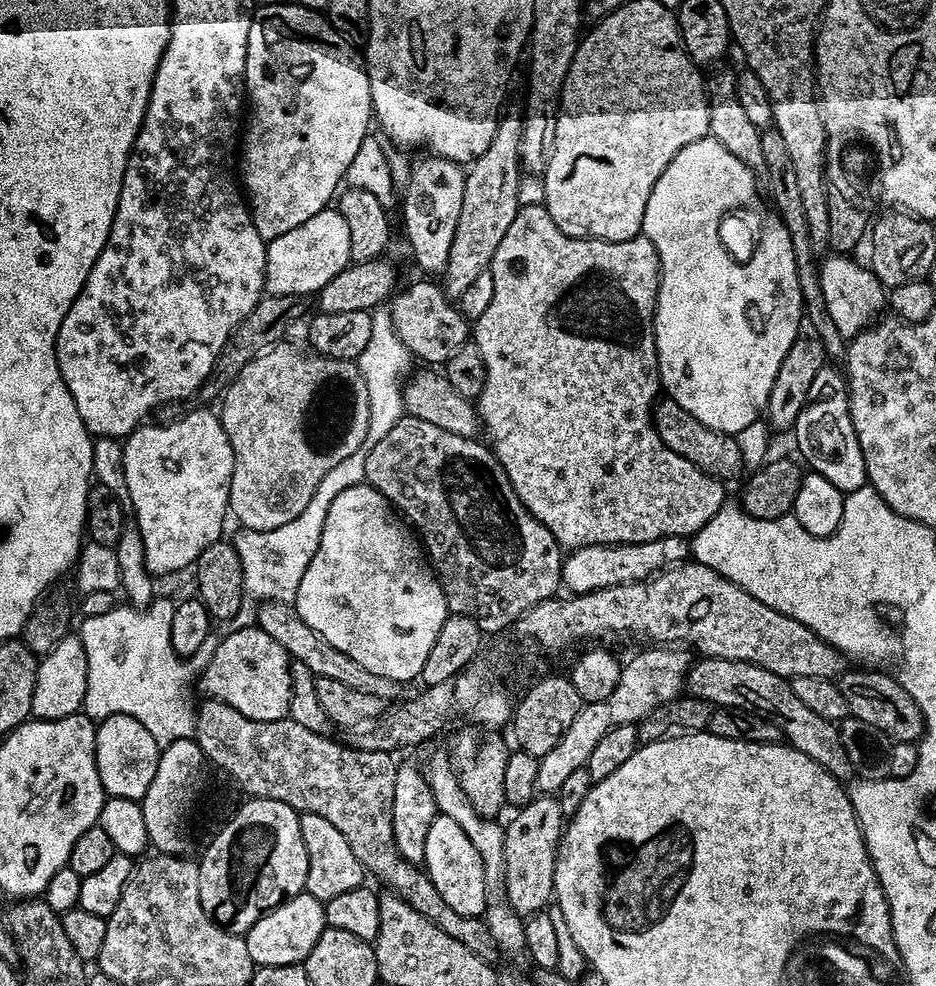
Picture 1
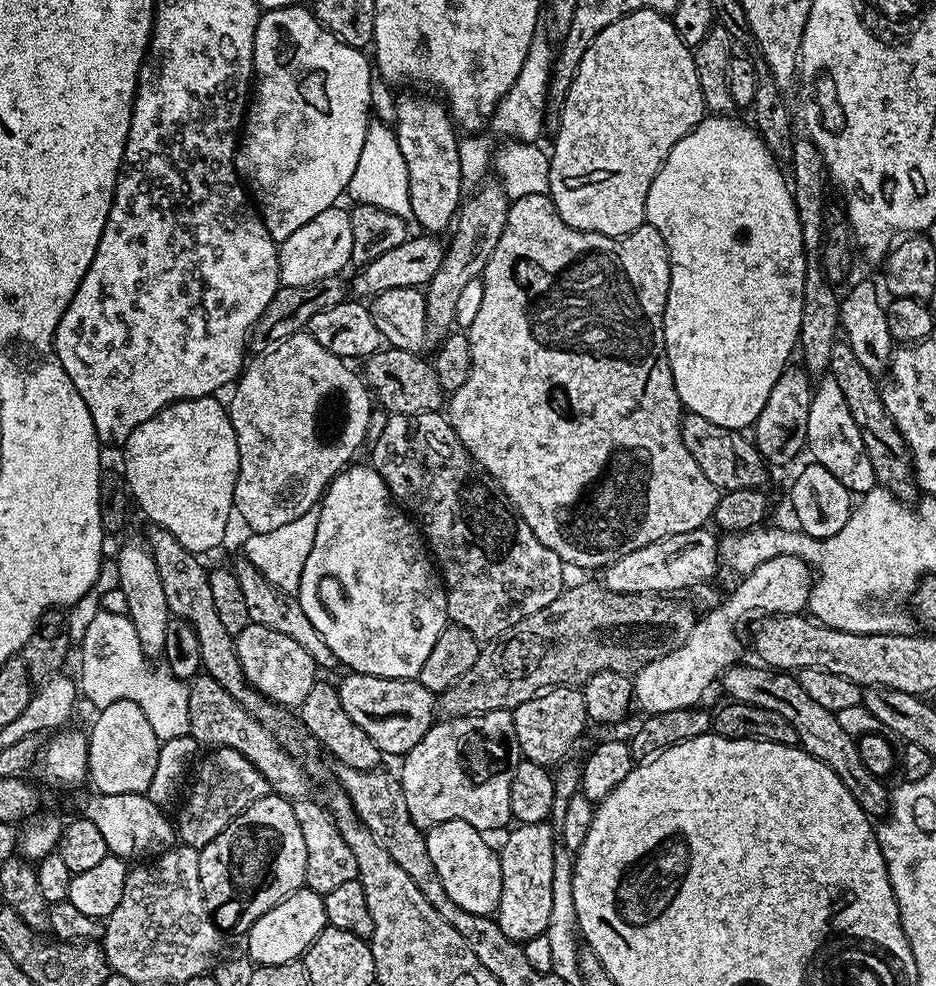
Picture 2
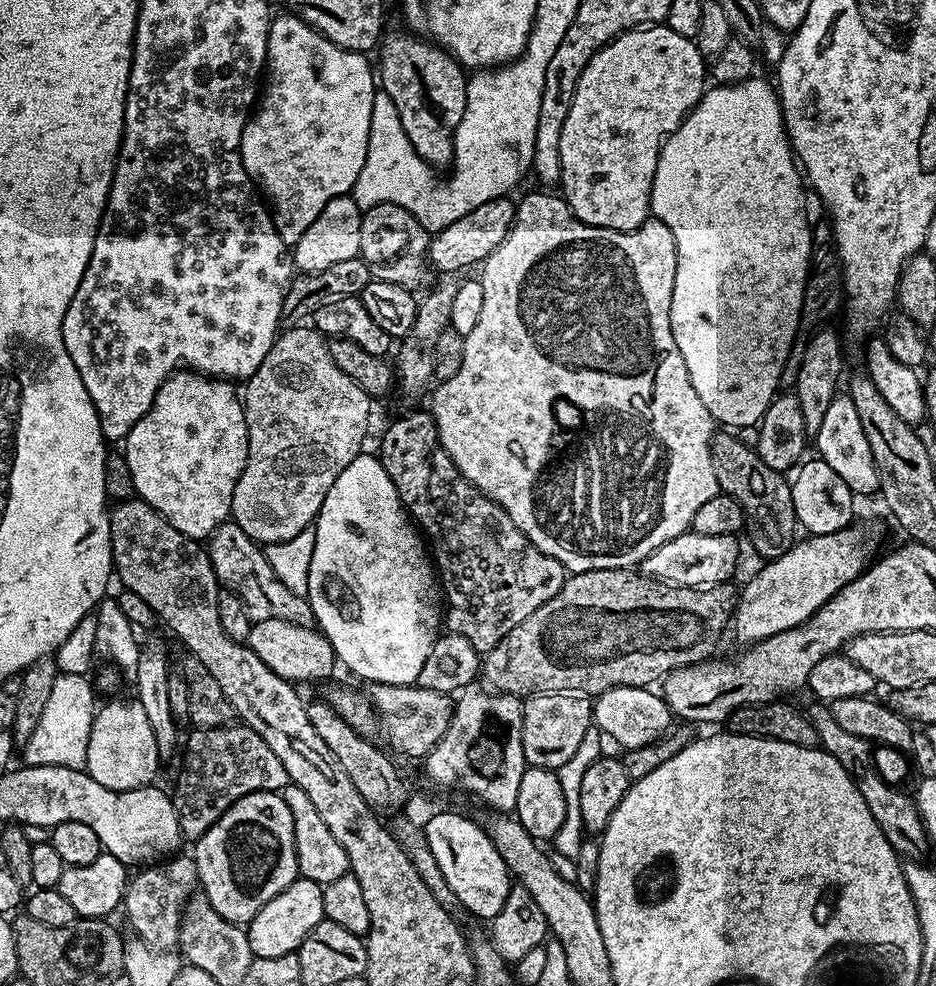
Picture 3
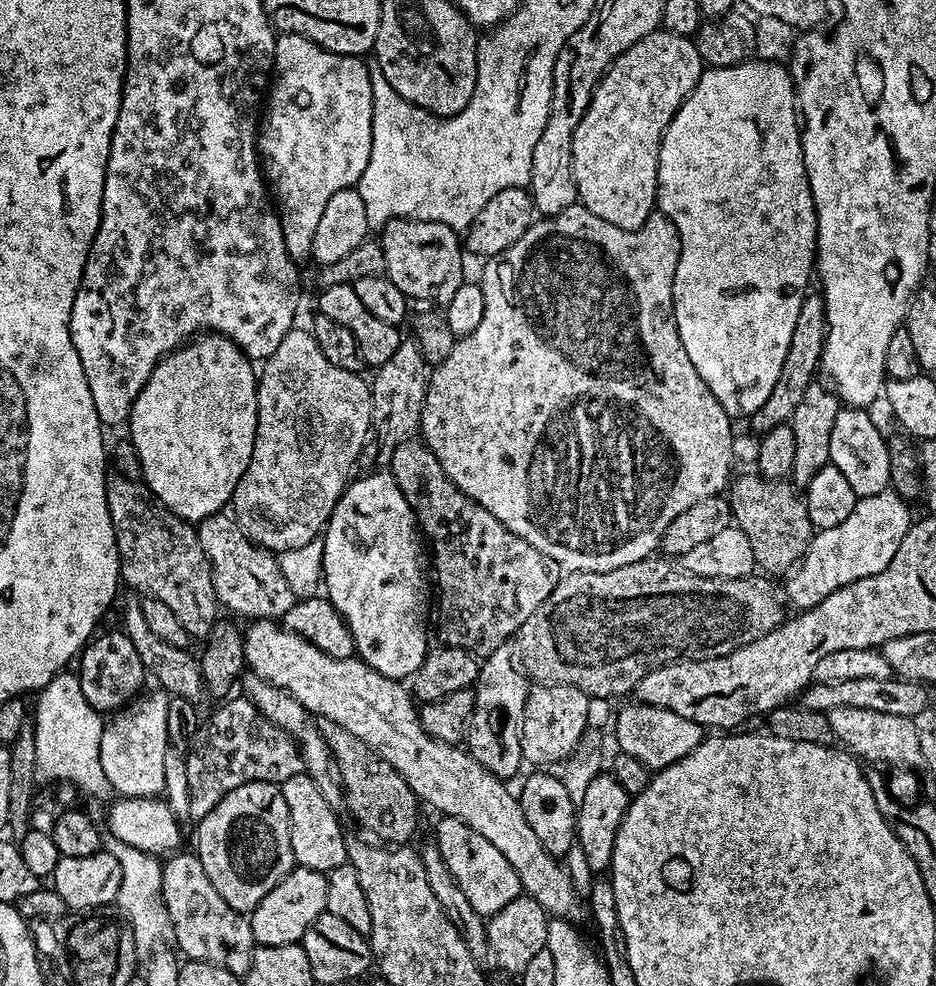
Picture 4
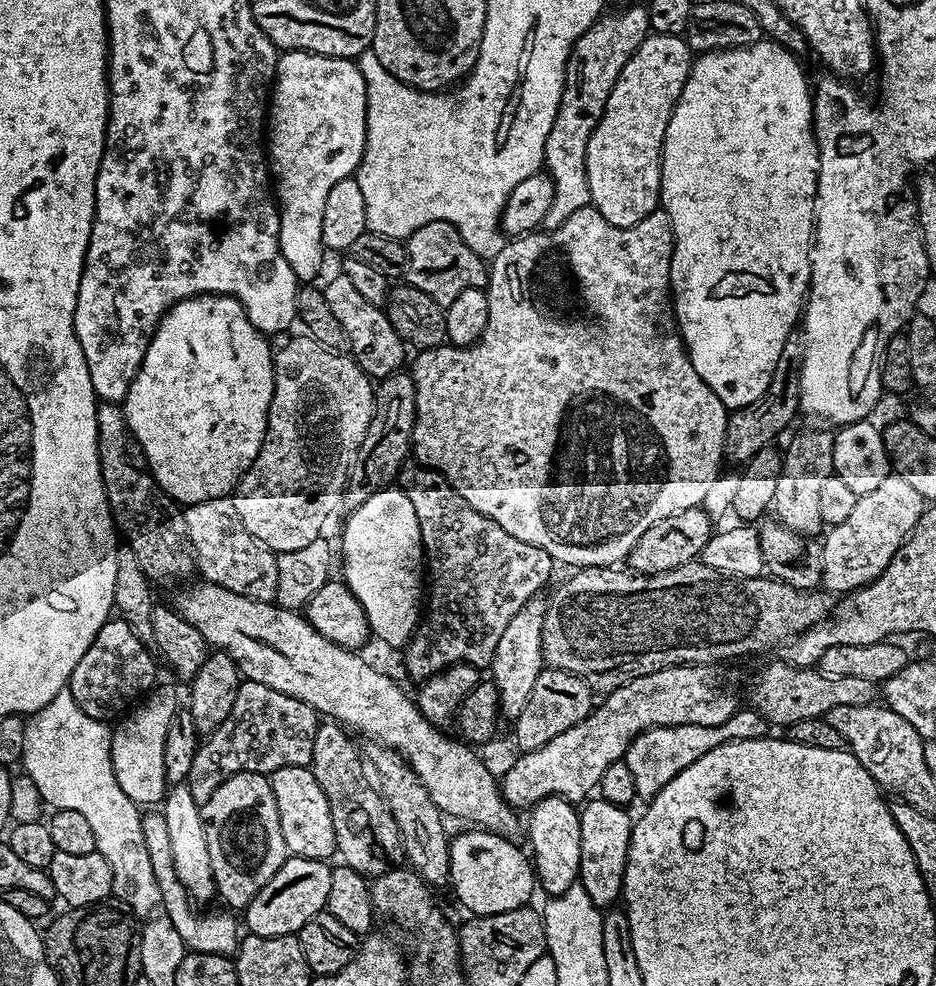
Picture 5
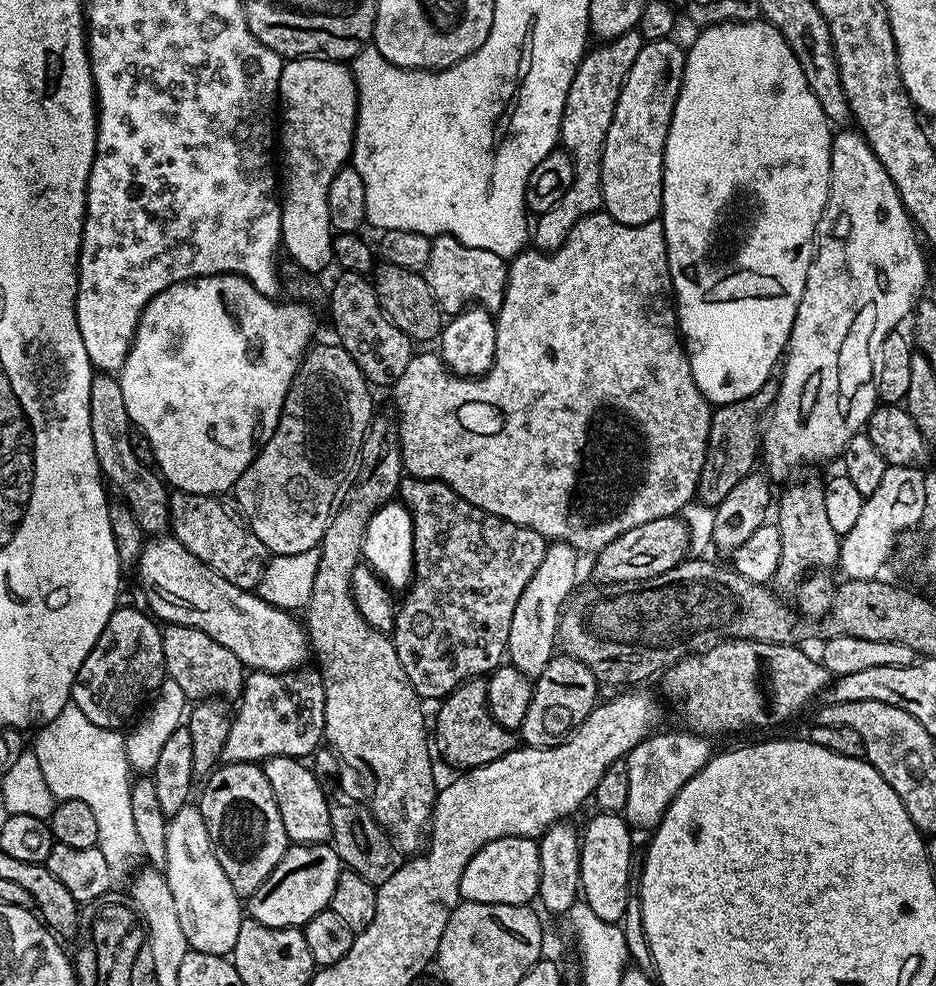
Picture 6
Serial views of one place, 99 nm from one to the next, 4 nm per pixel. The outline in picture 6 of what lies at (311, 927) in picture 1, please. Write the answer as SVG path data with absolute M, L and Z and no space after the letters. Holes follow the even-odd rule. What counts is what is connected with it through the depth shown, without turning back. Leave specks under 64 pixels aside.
M331 843L292 844L284 851L283 858L278 866L274 866L266 882L258 886L253 896L247 897L247 915L262 922L262 926L300 928L310 918L314 918L314 914L331 905L334 886L341 870L340 859Z

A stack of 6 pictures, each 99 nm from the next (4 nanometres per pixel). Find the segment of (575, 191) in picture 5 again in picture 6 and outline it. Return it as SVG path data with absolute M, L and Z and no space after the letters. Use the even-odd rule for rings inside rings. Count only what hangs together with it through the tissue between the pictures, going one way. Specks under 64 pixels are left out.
M639 31L624 32L612 40L597 43L595 45L597 48L589 47L580 60L578 70L574 74L574 82L570 82L570 90L566 94L559 138L563 151L567 152L574 162L574 182L570 190L562 194L562 202L535 217L534 244L536 240L537 249L560 248L577 222L592 212L603 209L600 163L606 142L606 130L610 130L610 122L614 118L614 106L630 74L630 66L634 66L644 43L646 41L640 37Z

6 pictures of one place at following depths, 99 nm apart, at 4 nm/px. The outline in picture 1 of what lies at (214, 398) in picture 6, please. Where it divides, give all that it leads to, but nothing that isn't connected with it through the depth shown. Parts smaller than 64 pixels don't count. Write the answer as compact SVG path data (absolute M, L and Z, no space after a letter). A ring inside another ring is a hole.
M196 408L169 424L145 423L123 441L126 486L132 499L134 525L139 529L145 546L145 566L153 577L160 578L167 572L191 569L206 546L221 539L224 515L229 515L228 495L230 478L234 470L234 450L219 415Z

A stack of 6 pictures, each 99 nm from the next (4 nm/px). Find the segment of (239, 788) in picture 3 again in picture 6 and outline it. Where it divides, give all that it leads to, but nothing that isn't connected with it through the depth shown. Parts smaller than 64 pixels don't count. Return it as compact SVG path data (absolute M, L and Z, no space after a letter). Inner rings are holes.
M306 669L282 673L254 670L245 677L238 710L223 744L221 759L225 763L261 763L270 757L308 758L319 749L325 730L324 678L318 670Z

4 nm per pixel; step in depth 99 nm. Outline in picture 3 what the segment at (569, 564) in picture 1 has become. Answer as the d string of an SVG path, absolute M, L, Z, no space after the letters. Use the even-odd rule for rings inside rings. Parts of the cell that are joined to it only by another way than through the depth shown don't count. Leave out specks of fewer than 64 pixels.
M683 532L670 542L662 542L638 566L639 575L677 588L715 588L729 583L732 571L740 560L740 544L736 536Z

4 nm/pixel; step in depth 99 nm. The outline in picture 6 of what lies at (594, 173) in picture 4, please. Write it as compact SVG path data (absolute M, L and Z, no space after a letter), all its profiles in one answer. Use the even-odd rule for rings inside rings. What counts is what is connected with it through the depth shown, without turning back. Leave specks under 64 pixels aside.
M669 38L667 40L650 40L644 43L637 60L634 62L634 66L630 66L630 74L626 78L626 82L620 91L618 102L614 106L614 118L610 122L610 130L606 130L606 142L604 143L602 162L600 163L600 169L602 170L602 194L604 195L603 211L626 226L642 226L646 222L657 219L661 215L664 206L664 147L666 146L666 138L668 137L670 122L674 114L674 106L678 102L678 94L684 81L684 57L686 55L685 49L683 47L680 49L674 41L675 39Z

